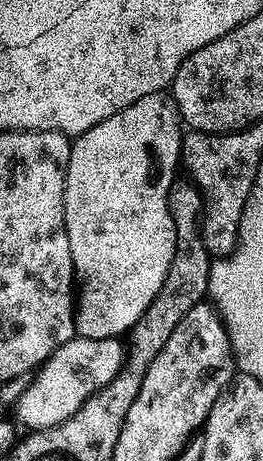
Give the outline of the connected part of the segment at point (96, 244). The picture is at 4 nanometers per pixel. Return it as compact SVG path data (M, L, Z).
M169 92L144 95L144 99L136 99L128 107L116 111L116 115L108 115L104 123L96 123L88 131L73 138L70 147L70 158L66 168L66 186L64 187L64 223L68 231L68 247L72 251L72 263L74 264L74 279L76 282L76 308L74 311L75 334L84 339L108 339L109 337L121 338L129 334L134 324L148 311L148 307L156 299L164 279L168 275L168 267L172 263L174 254L178 252L178 236L174 226L174 216L170 213L170 188L176 179L174 173L180 169L182 155L182 139L184 125L178 115L178 104Z

